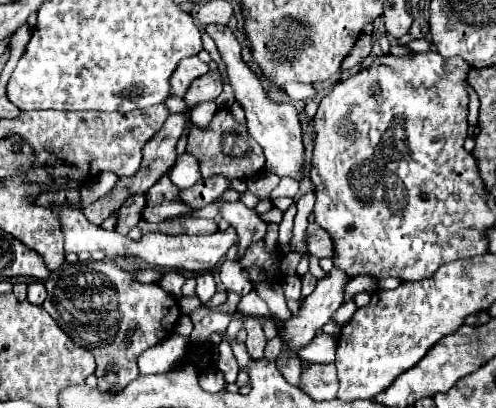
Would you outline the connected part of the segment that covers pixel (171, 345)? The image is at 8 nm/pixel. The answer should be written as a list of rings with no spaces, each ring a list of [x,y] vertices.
[[[171,333],[165,341],[149,347],[139,357],[139,371],[141,373],[167,373],[171,371],[183,357],[185,349],[189,347],[191,339],[179,333]]]

